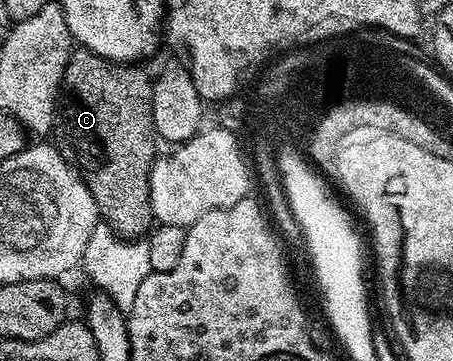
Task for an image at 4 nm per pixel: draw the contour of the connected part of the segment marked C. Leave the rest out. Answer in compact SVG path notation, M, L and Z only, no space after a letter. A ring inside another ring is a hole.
M85 48L75 49L62 77L52 131L53 145L57 146L67 164L77 170L88 192L92 192L101 221L109 225L118 237L135 240L149 235L155 225L150 199L150 173L156 157L152 116L154 84L151 75L146 75L142 68L138 64L113 62Z

